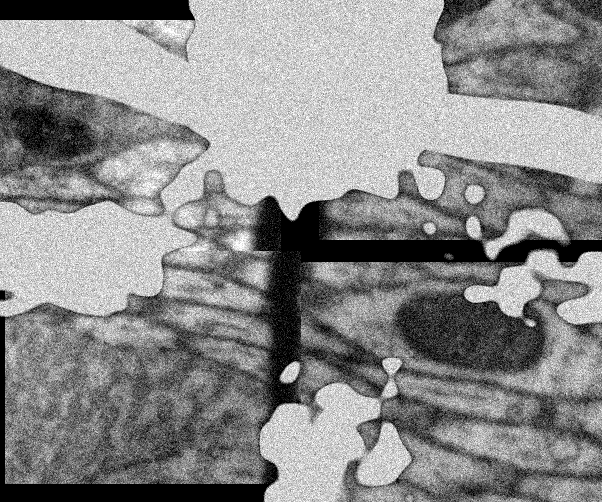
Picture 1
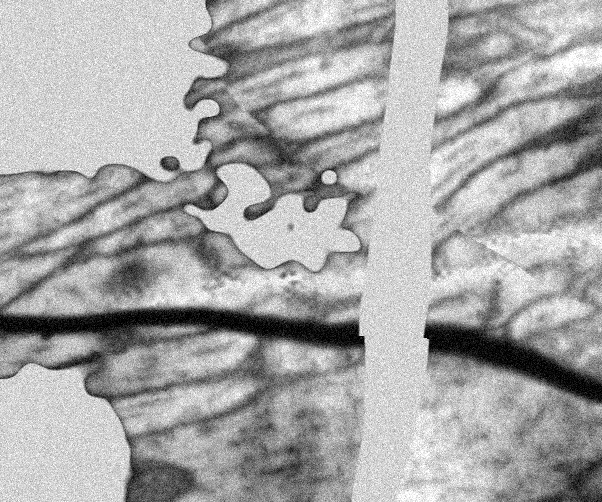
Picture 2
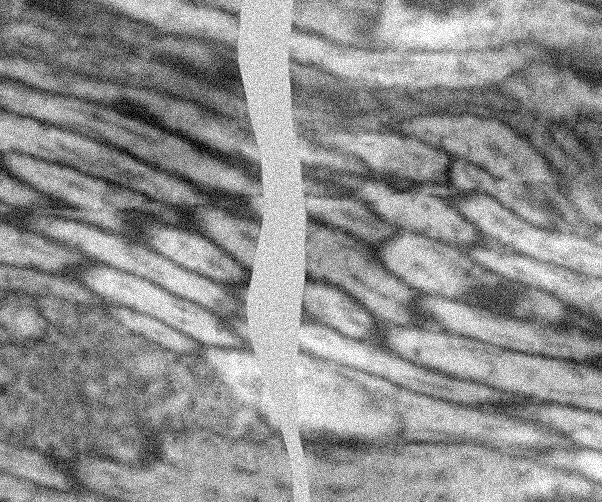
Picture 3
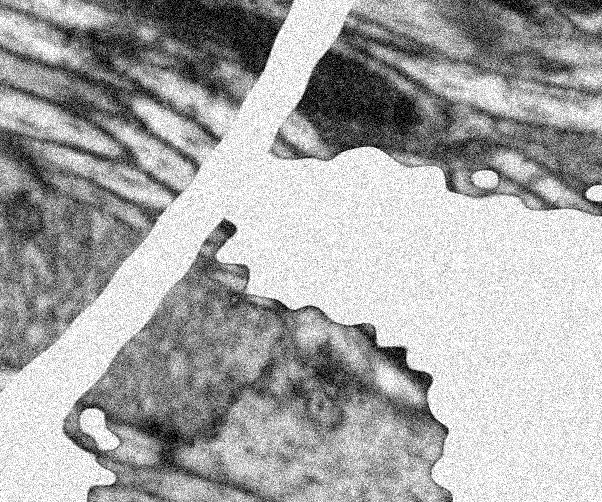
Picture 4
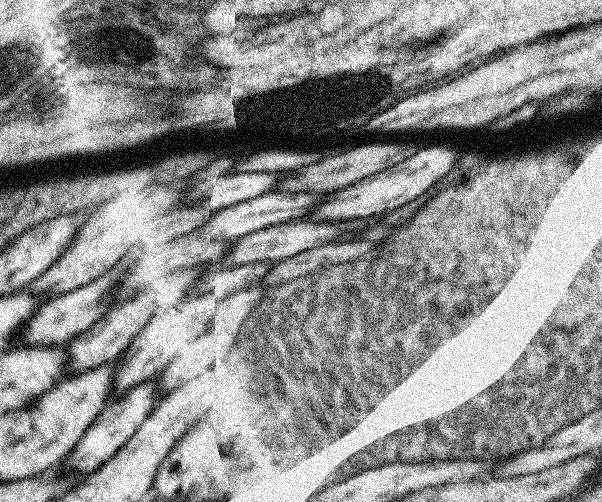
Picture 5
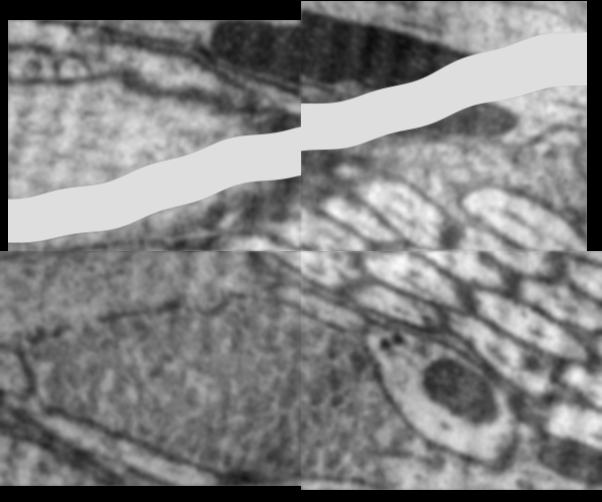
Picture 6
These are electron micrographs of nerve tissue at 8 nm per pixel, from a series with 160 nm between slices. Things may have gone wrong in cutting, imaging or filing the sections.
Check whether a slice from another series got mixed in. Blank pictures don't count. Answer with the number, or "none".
none

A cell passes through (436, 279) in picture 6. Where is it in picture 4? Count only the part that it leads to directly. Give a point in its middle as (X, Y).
(165, 165)

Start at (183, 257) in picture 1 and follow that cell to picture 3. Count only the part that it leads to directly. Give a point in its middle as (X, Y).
(191, 251)

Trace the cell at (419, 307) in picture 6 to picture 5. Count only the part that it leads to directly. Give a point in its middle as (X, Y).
(274, 244)

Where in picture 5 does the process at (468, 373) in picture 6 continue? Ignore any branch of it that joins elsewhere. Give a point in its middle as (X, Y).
(212, 463)

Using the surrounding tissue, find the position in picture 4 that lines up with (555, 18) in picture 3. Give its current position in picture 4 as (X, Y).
(568, 69)

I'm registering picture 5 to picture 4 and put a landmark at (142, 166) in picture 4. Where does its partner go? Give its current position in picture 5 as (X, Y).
(361, 202)

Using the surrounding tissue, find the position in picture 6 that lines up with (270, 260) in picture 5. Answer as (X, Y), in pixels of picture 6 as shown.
(320, 296)

